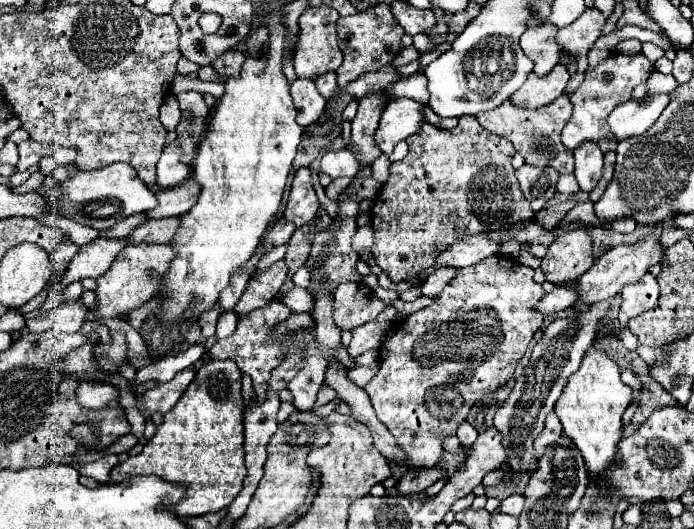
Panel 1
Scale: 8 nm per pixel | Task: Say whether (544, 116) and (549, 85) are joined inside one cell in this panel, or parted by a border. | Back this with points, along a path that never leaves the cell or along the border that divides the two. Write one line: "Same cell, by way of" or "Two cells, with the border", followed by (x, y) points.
Two cells, with the border (509, 100), (513, 105), (523, 109), (538, 109), (539, 107), (547, 106), (564, 94)

